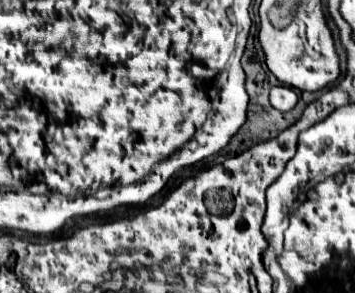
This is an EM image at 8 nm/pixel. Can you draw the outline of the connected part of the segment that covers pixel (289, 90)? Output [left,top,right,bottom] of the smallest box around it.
[271,85,297,111]

